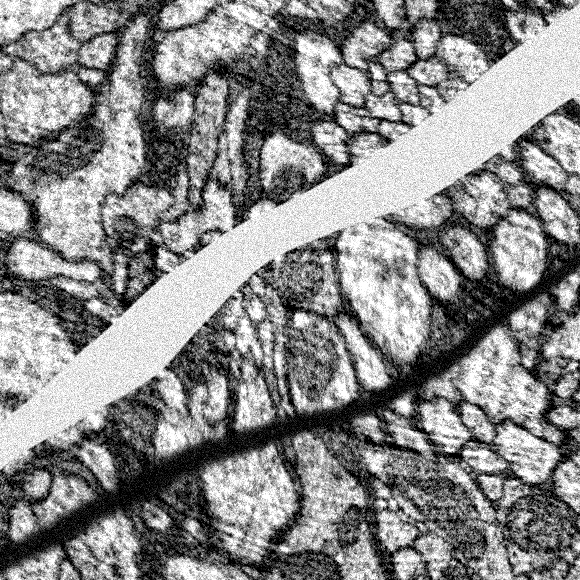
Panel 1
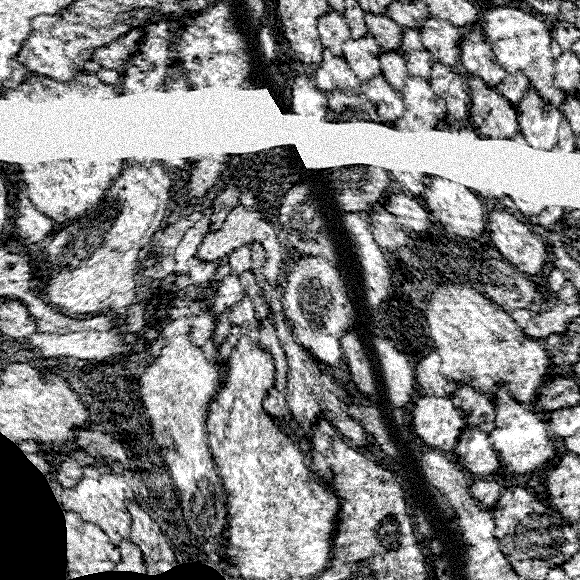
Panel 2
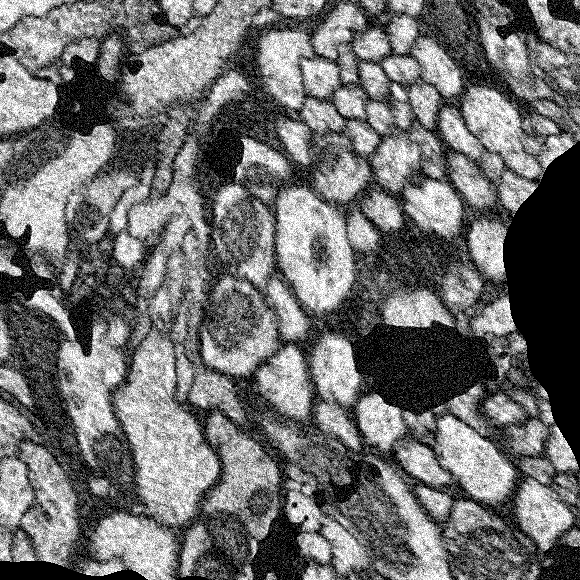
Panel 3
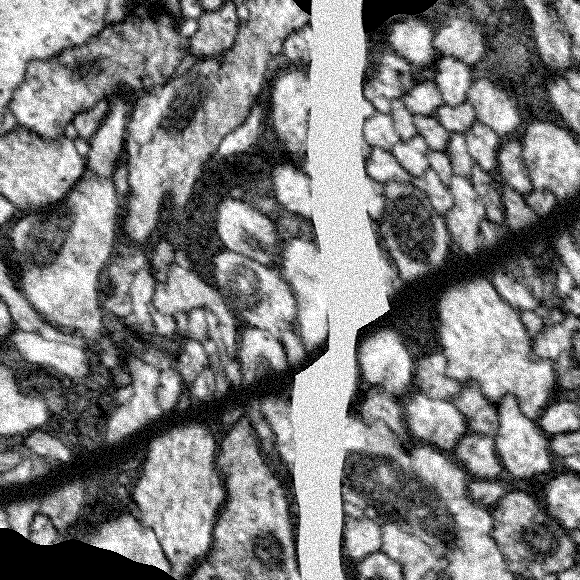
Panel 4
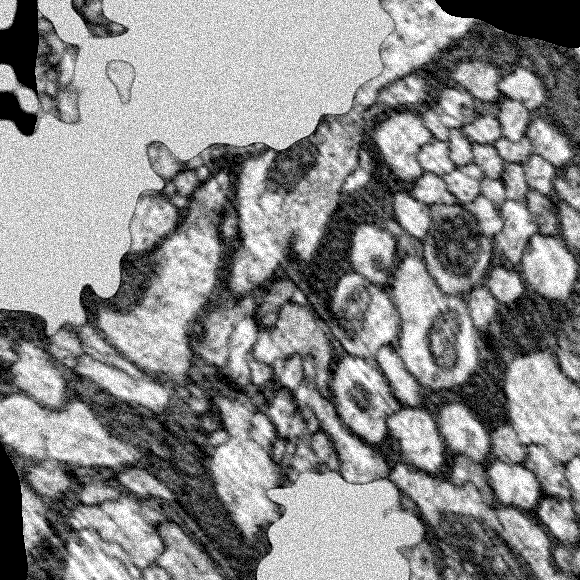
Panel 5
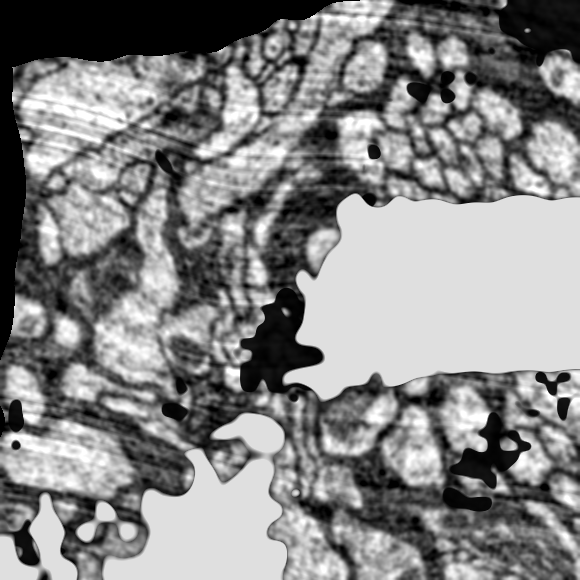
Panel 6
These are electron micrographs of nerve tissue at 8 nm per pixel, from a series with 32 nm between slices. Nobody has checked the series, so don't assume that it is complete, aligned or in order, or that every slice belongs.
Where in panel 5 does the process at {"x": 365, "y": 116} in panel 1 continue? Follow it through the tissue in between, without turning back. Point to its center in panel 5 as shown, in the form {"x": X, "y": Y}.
{"x": 431, "y": 190}

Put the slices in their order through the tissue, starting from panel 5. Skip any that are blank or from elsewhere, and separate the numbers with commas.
5, 4, 2, 3, 6, 1

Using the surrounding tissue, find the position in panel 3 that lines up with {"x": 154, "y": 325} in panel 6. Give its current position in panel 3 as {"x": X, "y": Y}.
{"x": 67, "y": 188}

